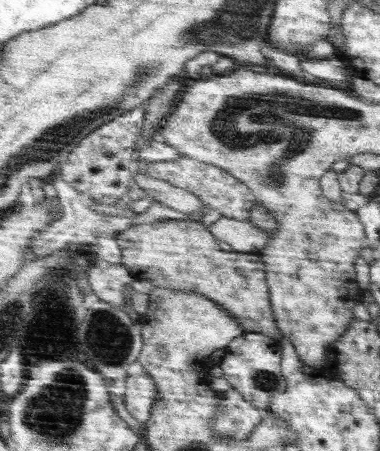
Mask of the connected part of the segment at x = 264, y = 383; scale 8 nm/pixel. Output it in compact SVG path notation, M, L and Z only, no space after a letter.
M244 333L237 340L233 340L225 351L226 355L218 364L222 368L224 379L254 406L268 409L274 399L288 391L289 385L281 373L283 355L280 339L262 333Z

